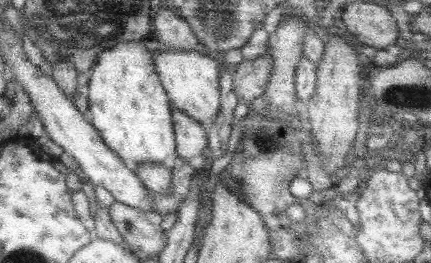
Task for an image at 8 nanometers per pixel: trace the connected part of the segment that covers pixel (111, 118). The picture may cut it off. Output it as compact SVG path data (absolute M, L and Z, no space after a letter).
M127 42L113 46L113 50L107 50L99 56L87 86L93 124L101 132L105 144L113 148L119 158L139 174L149 192L169 194L175 168L163 162L169 156L179 154L173 118L175 106L167 94L167 88L163 86L157 64L153 64L153 44Z

